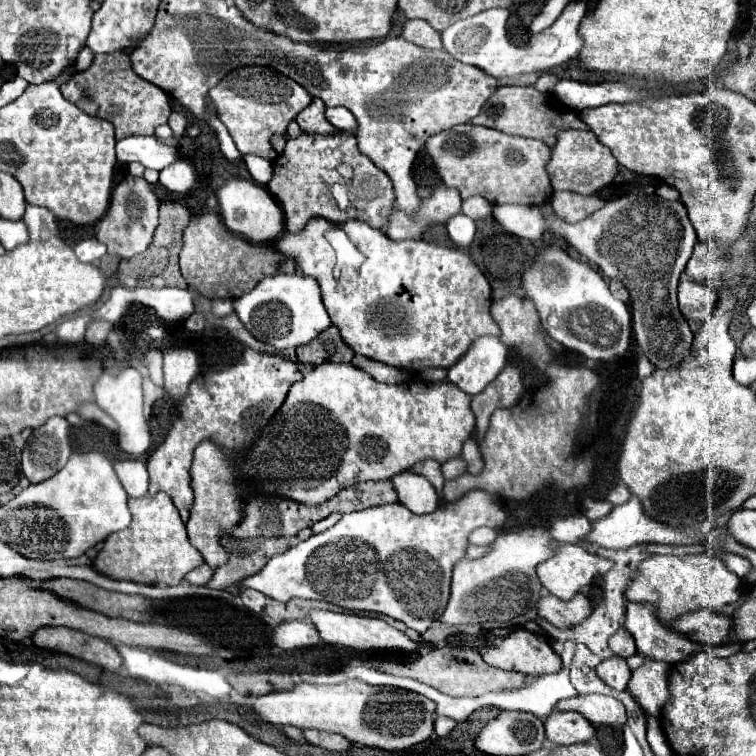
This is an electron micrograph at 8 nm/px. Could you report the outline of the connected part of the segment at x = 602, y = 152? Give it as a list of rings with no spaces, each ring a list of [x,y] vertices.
[[[564,130],[558,134],[558,142],[552,148],[552,158],[546,166],[546,170],[548,170],[554,192],[568,190],[568,192],[576,192],[582,196],[592,196],[614,180],[614,176],[618,172],[618,162],[612,156],[612,152],[596,140],[594,132]]]

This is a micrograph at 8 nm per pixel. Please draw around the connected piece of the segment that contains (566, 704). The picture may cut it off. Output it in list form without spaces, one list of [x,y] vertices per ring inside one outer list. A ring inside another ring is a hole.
[[[586,694],[562,700],[556,704],[556,710],[572,710],[586,716],[592,724],[606,724],[606,726],[622,726],[626,724],[626,710],[622,702],[612,696],[604,694]]]

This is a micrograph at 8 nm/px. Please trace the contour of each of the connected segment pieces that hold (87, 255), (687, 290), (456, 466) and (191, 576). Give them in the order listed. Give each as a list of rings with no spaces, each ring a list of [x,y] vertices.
[[[86,238],[86,240],[82,240],[80,244],[74,246],[74,252],[76,252],[78,260],[94,264],[106,254],[106,246],[102,242],[98,242],[96,238]]]
[[[682,278],[678,286],[678,302],[680,302],[680,312],[698,324],[704,324],[710,320],[710,314],[718,302],[718,294],[712,292],[708,286],[696,284],[690,278]]]
[[[452,458],[442,464],[442,474],[446,480],[454,480],[466,472],[466,462],[462,458]]]
[[[202,564],[202,566],[194,568],[192,572],[188,572],[188,574],[186,574],[186,580],[188,580],[190,584],[204,586],[204,584],[206,584],[206,582],[212,578],[212,574],[214,574],[214,570],[212,570],[208,564]]]

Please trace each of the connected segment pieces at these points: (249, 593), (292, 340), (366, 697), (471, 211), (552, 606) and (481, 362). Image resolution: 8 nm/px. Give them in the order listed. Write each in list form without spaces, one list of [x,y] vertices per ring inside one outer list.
[[[242,590],[240,596],[242,596],[244,606],[246,606],[250,612],[254,612],[256,616],[260,616],[260,612],[264,610],[264,604],[266,604],[266,596],[260,594],[260,592],[256,592],[256,590]]]
[[[276,274],[266,276],[256,284],[254,290],[242,294],[242,298],[234,298],[234,312],[244,322],[246,330],[260,342],[284,350],[298,348],[302,344],[312,342],[322,330],[326,330],[332,322],[322,304],[320,288],[314,278],[304,274]]]
[[[348,680],[338,686],[318,686],[302,682],[290,690],[278,690],[264,696],[252,696],[250,706],[262,720],[274,726],[296,726],[336,732],[360,746],[382,750],[404,750],[430,738],[434,732],[434,708],[436,704],[426,696],[390,690],[376,692],[360,680]]]
[[[472,196],[472,198],[468,198],[468,200],[462,202],[462,212],[466,216],[470,216],[472,220],[488,218],[492,214],[492,204],[486,202],[482,196]]]
[[[576,594],[568,602],[556,596],[546,596],[538,602],[538,616],[552,622],[556,628],[572,628],[574,624],[582,624],[582,620],[590,616],[590,610],[592,604],[584,594]]]
[[[496,336],[478,338],[472,348],[448,368],[448,382],[454,382],[466,394],[482,392],[506,366],[508,348]]]

